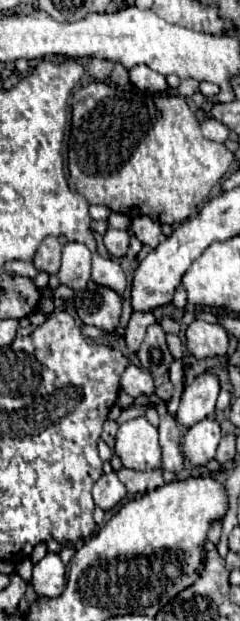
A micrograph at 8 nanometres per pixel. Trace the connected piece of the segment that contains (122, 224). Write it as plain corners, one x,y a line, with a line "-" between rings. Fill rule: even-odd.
111,213
107,223
109,223
111,229
123,229
123,231
127,231
129,225
131,225
131,221
125,215
121,215
121,213

